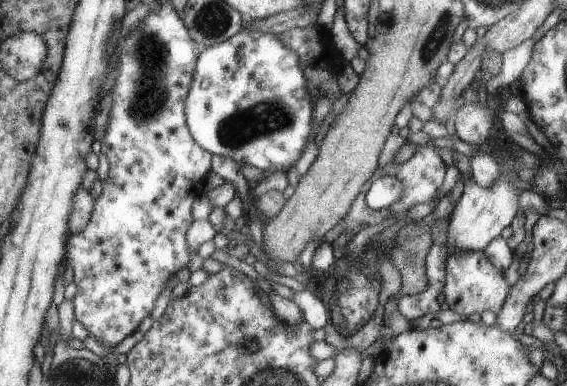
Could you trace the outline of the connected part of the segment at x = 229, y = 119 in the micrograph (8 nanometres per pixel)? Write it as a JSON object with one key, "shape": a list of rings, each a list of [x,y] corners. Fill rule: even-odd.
{"shape":[[[243,22],[242,28],[218,44],[202,48],[192,71],[190,87],[184,99],[187,127],[195,143],[206,152],[229,158],[236,164],[249,164],[260,168],[264,174],[288,170],[302,152],[310,136],[310,95],[296,53],[285,47],[278,36],[250,29]]]}

